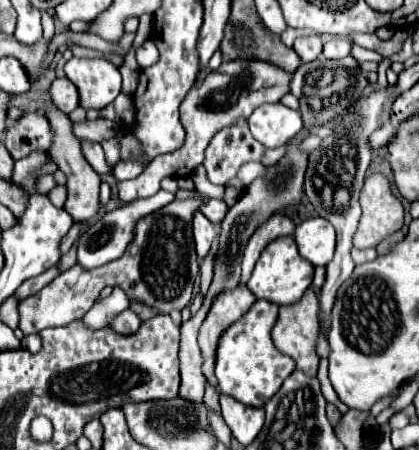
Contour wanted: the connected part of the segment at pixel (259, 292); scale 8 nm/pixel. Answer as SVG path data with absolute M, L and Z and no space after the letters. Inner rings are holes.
M284 236L284 238L270 242L264 248L264 252L252 272L252 278L248 280L248 288L252 290L252 294L256 298L264 298L278 306L284 306L284 304L298 302L302 298L302 294L306 292L306 288L312 284L312 278L314 278L314 266L298 254L294 238Z

